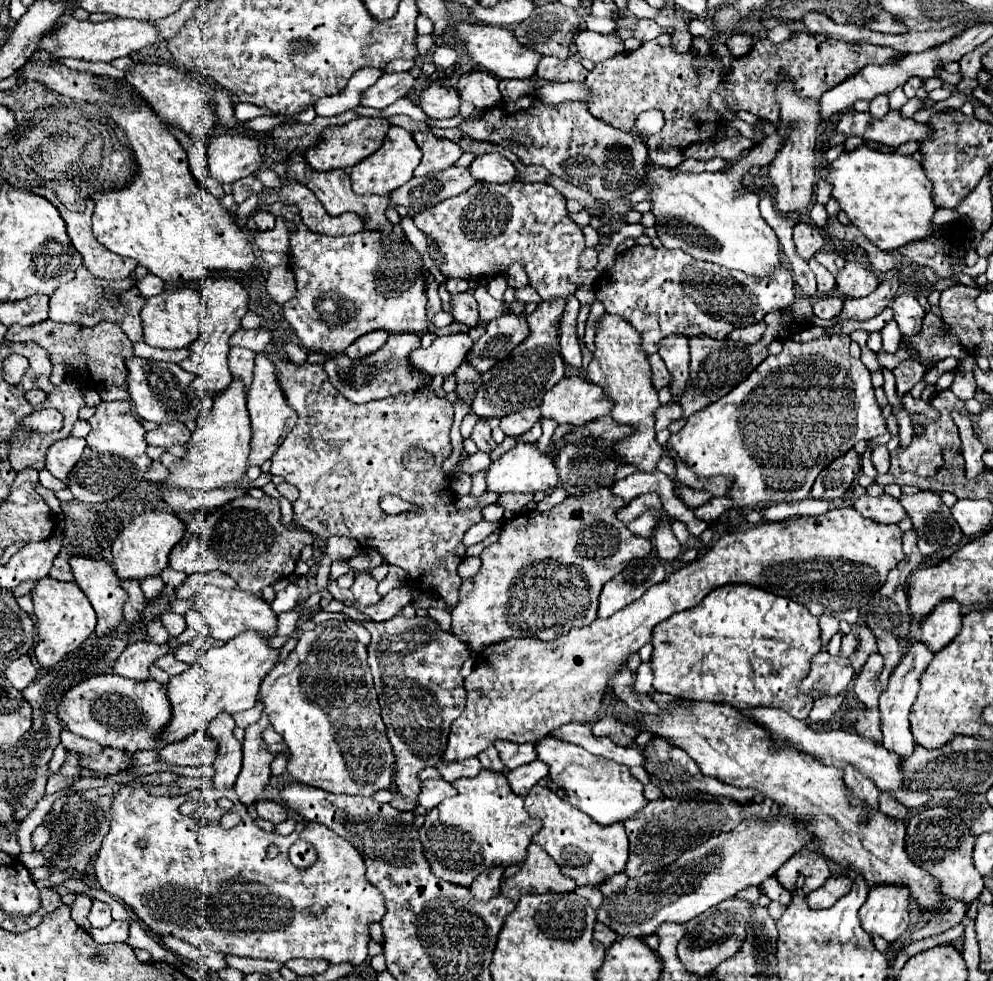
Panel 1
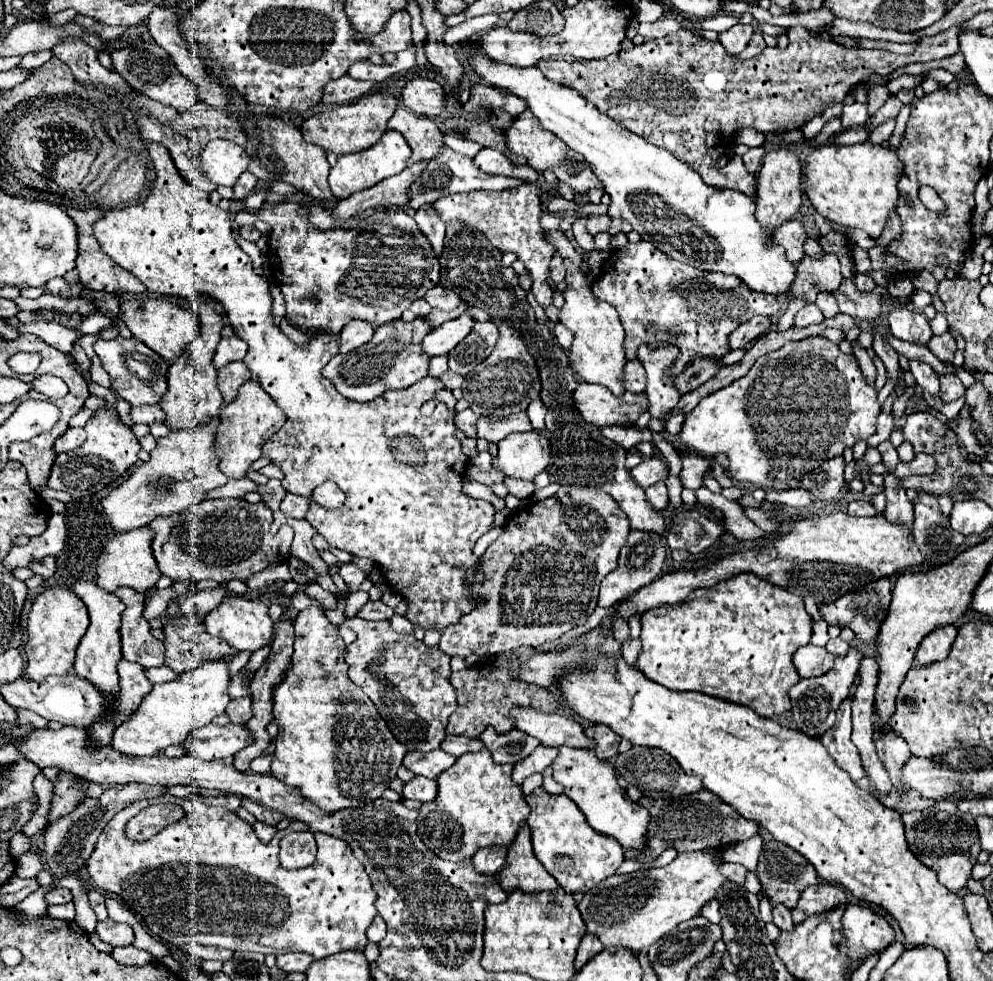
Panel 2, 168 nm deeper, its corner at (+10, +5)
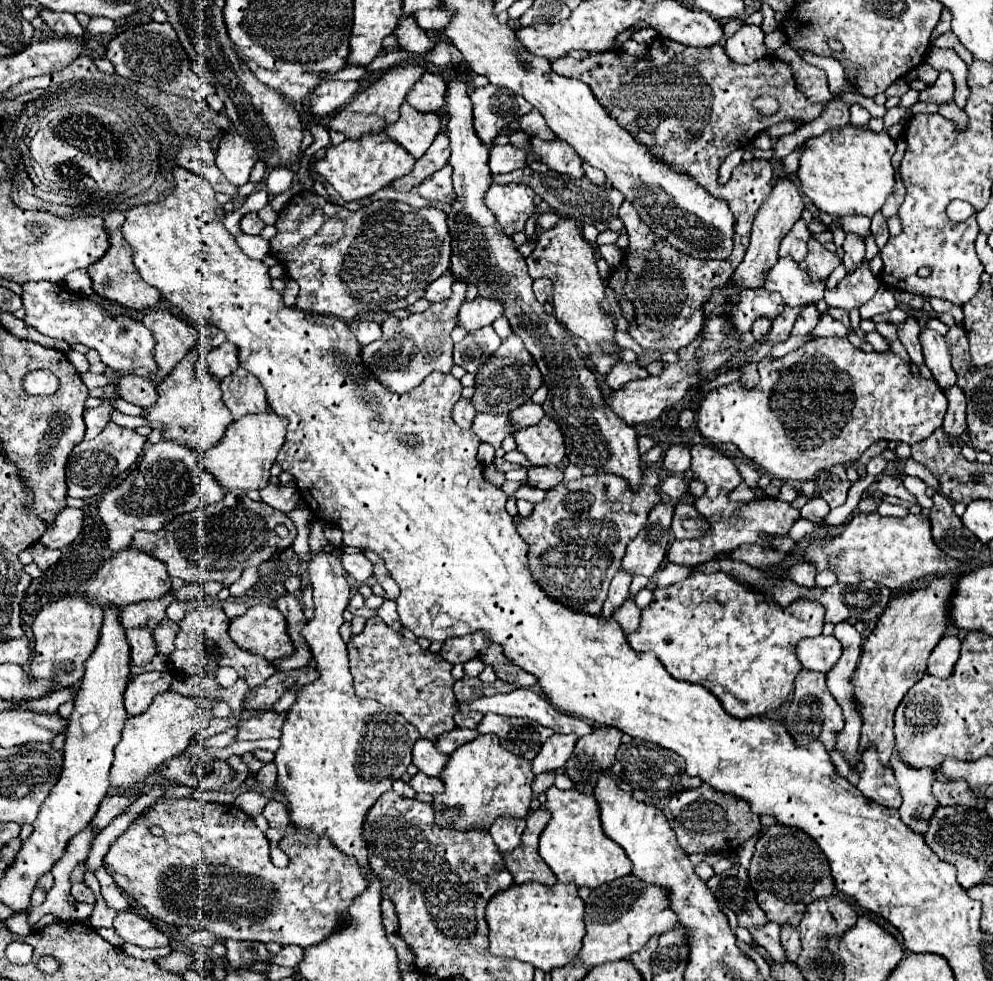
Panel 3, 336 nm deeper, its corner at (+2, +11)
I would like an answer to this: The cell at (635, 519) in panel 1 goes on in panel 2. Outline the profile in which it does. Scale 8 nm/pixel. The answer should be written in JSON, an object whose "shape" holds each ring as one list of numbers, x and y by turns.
{"shape":[[656,483,656,485,648,487,644,493,646,493,648,503,652,503,652,507,654,507,656,511,666,509,666,505,668,505,668,495,666,495,666,485,664,485,664,483]]}

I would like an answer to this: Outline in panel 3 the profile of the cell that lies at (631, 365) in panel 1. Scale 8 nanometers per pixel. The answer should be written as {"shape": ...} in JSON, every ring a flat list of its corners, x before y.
{"shape":[[562,217,552,229,544,231,538,237,538,245,532,251,532,255,526,259,528,263,528,273,532,279,540,279,540,277,548,277,554,279,554,317,564,323,564,327,576,335,576,337,584,337,584,341,588,341,588,347,592,349,592,369,596,369,598,373,606,375,614,363,616,357,614,355,604,355,600,349,600,341,610,341,614,343,614,323,610,317,606,317,600,311,600,301,604,299,604,281,596,269,596,255,592,245,582,237,582,229,576,225,576,221,572,221,570,217]]}

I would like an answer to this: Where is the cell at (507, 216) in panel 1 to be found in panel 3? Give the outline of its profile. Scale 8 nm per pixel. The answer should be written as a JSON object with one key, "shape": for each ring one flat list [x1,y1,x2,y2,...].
{"shape":[[492,183,484,201,488,209,496,215,498,223,508,235,514,235,516,231,524,229,526,219,534,211,534,191,528,185,518,185,518,183,508,183,508,185,498,185]]}

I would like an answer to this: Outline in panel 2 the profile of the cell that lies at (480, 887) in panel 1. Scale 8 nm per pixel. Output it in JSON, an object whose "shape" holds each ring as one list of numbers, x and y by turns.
{"shape":[[486,847,472,857,472,865,480,875,494,875,506,859,506,847]]}

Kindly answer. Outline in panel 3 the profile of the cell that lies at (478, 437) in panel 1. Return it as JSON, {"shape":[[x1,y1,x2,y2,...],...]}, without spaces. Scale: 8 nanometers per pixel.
{"shape":[[460,399,452,409,452,419,462,429,470,429,474,415,476,415,476,409,472,407,472,403,468,399]]}

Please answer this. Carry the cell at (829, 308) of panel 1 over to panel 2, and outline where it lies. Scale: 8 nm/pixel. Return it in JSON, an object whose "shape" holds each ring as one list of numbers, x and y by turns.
{"shape":[[808,303,806,307,802,307,796,317,794,317,794,327,808,327,812,323,822,323,824,315,822,311,816,307,816,303]]}

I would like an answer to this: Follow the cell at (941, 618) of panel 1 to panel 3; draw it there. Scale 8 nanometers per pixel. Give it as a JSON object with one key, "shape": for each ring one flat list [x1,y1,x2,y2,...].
{"shape":[[954,635,942,637,928,659,928,673,940,679,948,679,958,661,958,655,960,655,960,641]]}

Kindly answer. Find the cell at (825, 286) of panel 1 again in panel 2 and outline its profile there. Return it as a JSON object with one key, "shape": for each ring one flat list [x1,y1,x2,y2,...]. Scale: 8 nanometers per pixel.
{"shape":[[820,293,820,295,816,297,816,301,814,301,814,303,822,309,824,317,834,317,834,315,838,313,836,299,834,299,834,295,832,295,832,293]]}

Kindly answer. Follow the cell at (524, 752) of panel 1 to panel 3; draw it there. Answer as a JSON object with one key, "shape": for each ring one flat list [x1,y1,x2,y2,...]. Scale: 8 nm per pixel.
{"shape":[[496,713,484,715,478,733,494,733,500,739,500,745,524,759,534,759,548,737,552,737,552,729,544,729,544,725,536,725,536,721,524,721,518,717,500,717]]}

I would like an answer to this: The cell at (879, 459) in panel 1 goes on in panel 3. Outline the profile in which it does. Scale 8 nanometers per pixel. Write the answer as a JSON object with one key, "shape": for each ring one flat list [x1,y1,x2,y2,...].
{"shape":[[882,475,880,481,878,481,878,489,880,489,884,495,894,495,894,497,898,497,898,499,910,501,912,505,918,503,916,497,910,495,910,493,906,491,906,487,902,485,902,481,900,481,898,477,894,477,894,475]]}

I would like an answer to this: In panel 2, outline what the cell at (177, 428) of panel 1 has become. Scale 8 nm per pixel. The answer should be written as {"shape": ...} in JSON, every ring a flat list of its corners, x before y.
{"shape":[[140,405,140,407,132,407,130,413,134,423,144,423,144,425,152,425,152,423,164,423,164,411,158,405]]}

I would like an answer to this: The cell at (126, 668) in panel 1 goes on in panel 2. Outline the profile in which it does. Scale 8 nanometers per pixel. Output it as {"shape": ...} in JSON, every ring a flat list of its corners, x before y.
{"shape":[[120,659,118,675,120,675,120,711,132,713,138,709,142,697,152,689,152,683,146,679,144,667,126,659]]}

